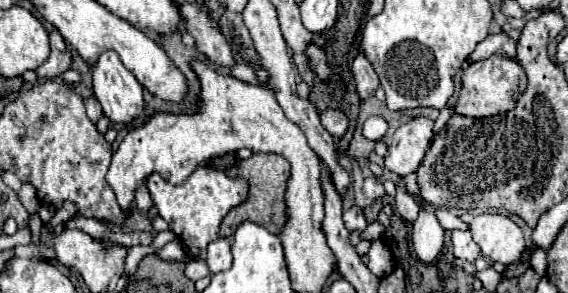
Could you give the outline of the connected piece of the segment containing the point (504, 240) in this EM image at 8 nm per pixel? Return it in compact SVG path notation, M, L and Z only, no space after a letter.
M502 214L476 216L470 224L470 232L474 242L480 246L482 256L494 262L512 264L526 250L522 230Z

